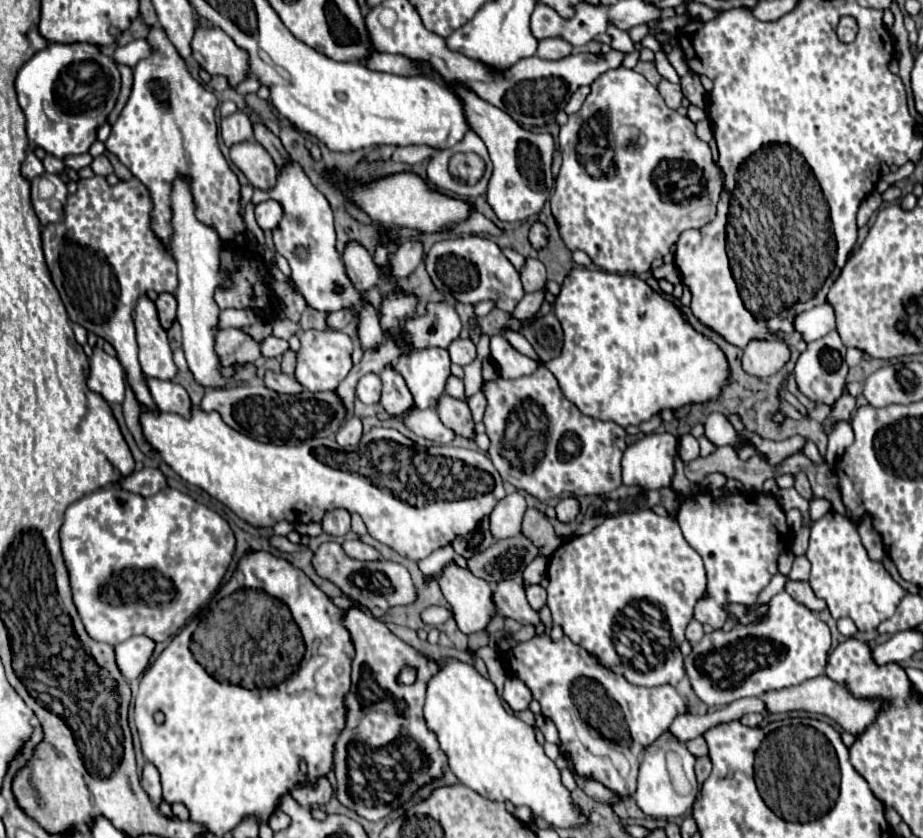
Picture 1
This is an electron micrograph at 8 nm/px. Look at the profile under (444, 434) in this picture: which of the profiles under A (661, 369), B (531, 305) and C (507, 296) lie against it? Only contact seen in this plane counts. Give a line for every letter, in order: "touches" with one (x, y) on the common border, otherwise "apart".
A: apart
B: apart
C: apart

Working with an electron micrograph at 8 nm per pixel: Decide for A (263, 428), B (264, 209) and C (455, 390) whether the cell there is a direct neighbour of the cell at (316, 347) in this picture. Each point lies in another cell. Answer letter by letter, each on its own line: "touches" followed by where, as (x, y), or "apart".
A: touches (318, 391)
B: apart
C: apart

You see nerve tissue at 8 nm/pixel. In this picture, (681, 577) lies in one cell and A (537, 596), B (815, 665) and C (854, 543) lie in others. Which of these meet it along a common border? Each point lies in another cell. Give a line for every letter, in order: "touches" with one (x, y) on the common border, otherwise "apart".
A: touches (546, 593)
B: touches (683, 665)
C: apart

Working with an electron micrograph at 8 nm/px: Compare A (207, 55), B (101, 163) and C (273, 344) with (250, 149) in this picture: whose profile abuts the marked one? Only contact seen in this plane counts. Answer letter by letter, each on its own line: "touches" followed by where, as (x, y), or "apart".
A: apart
B: apart
C: apart

